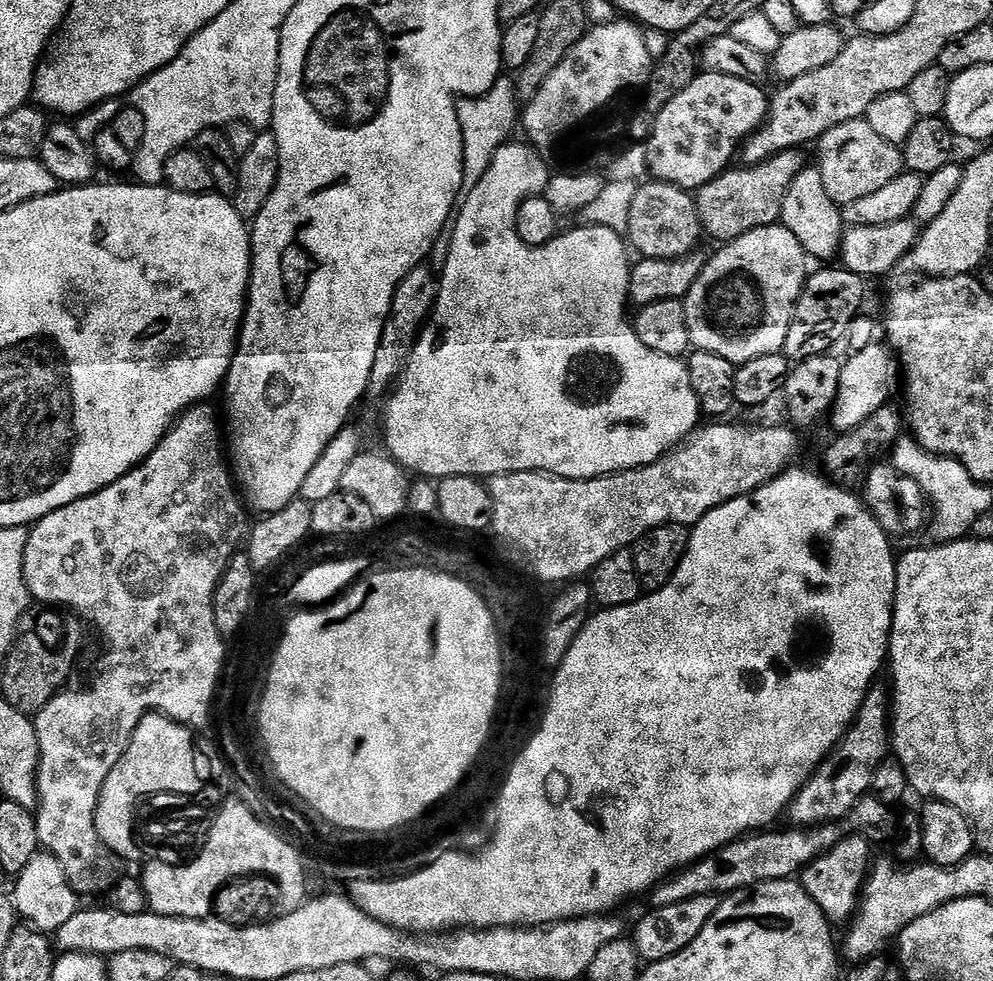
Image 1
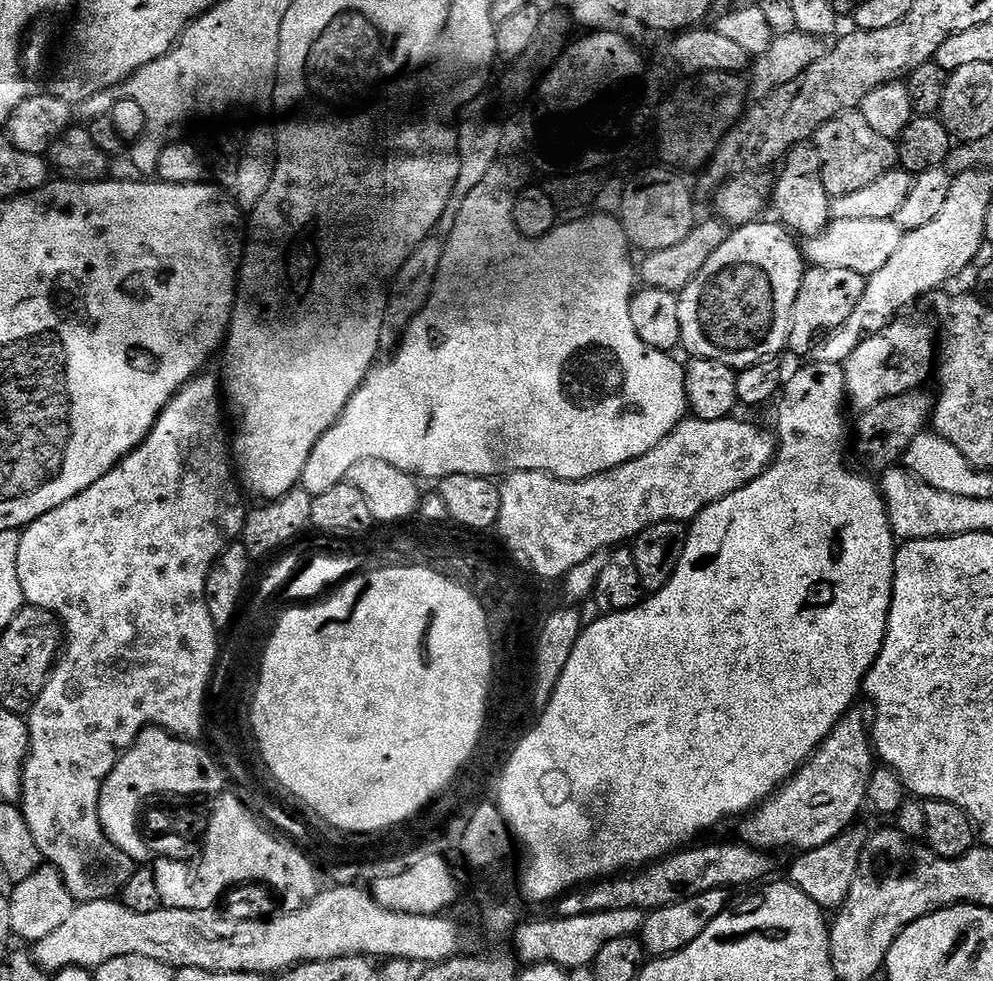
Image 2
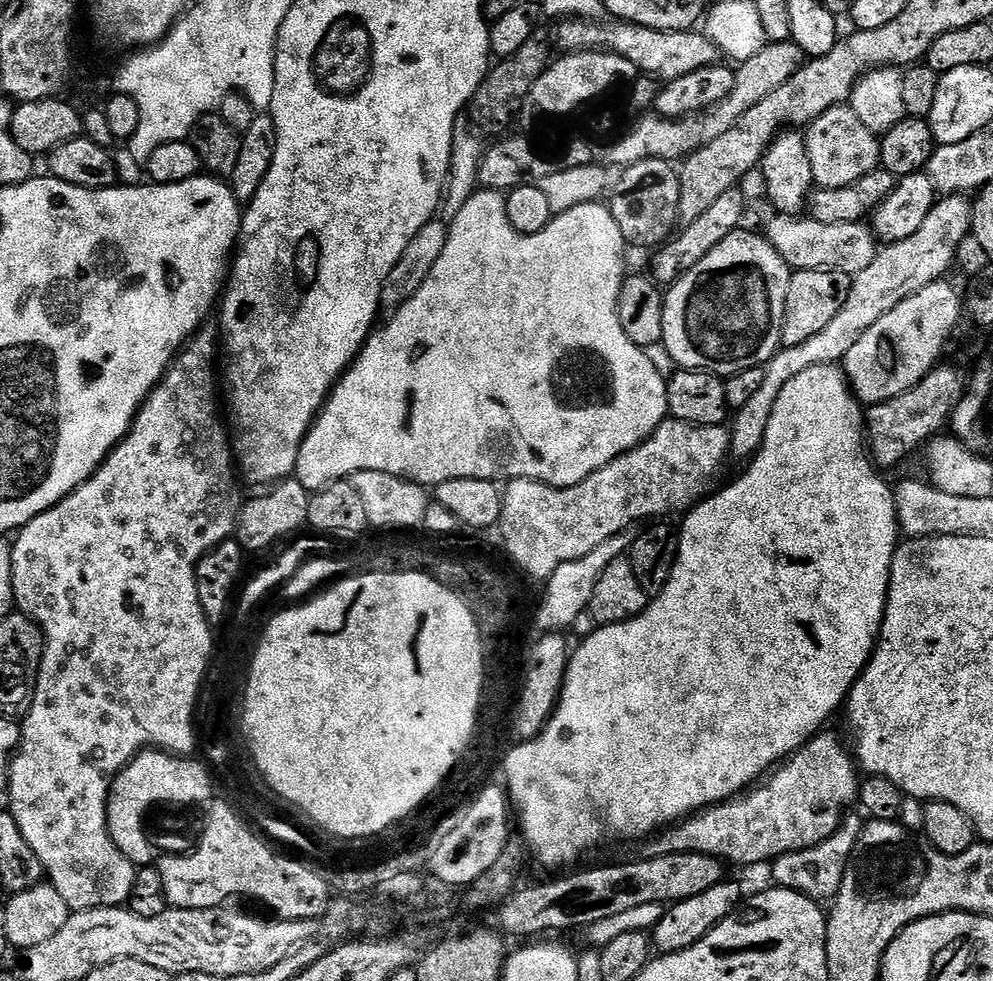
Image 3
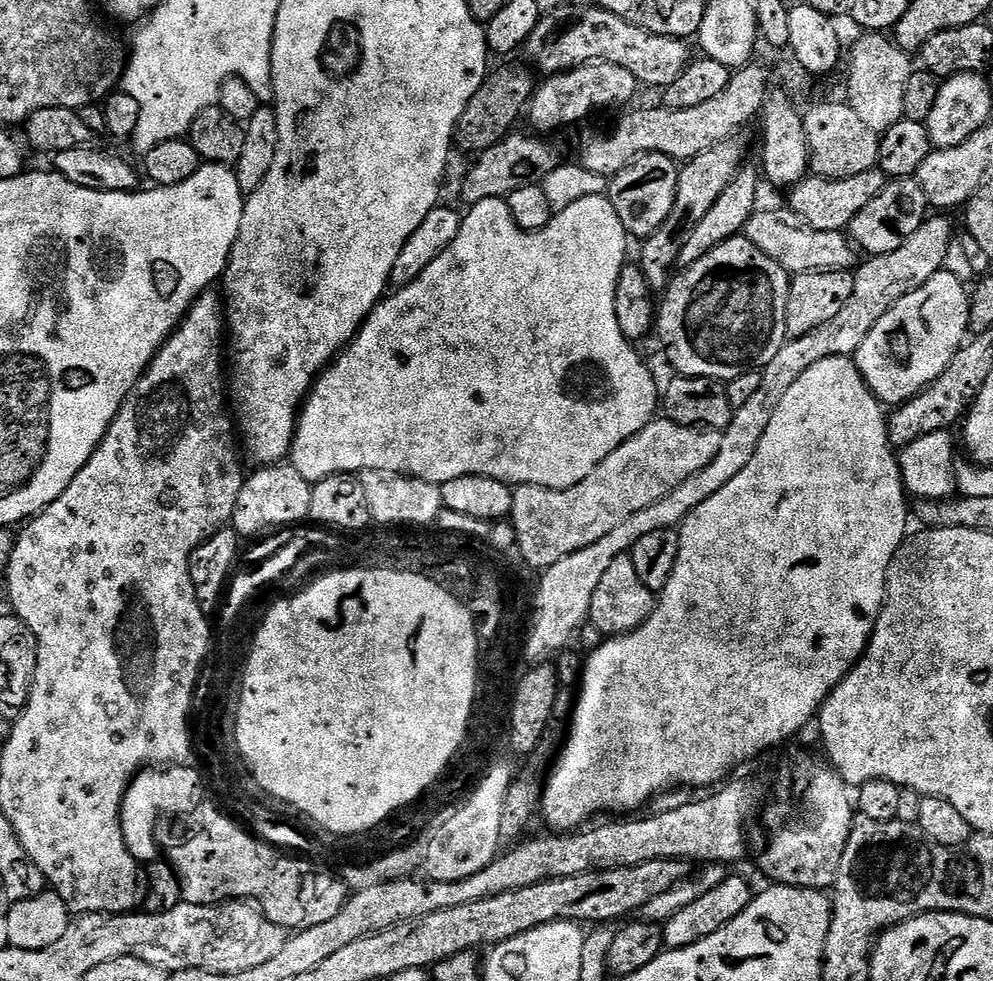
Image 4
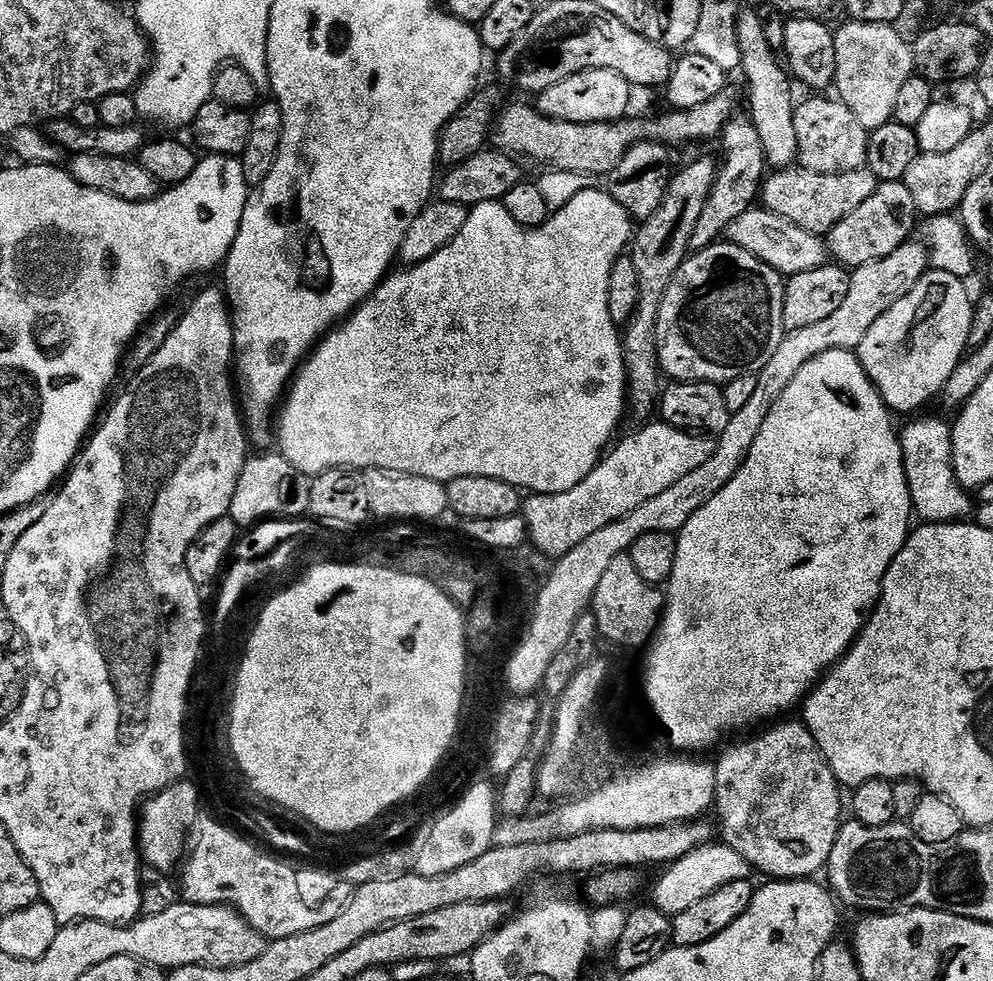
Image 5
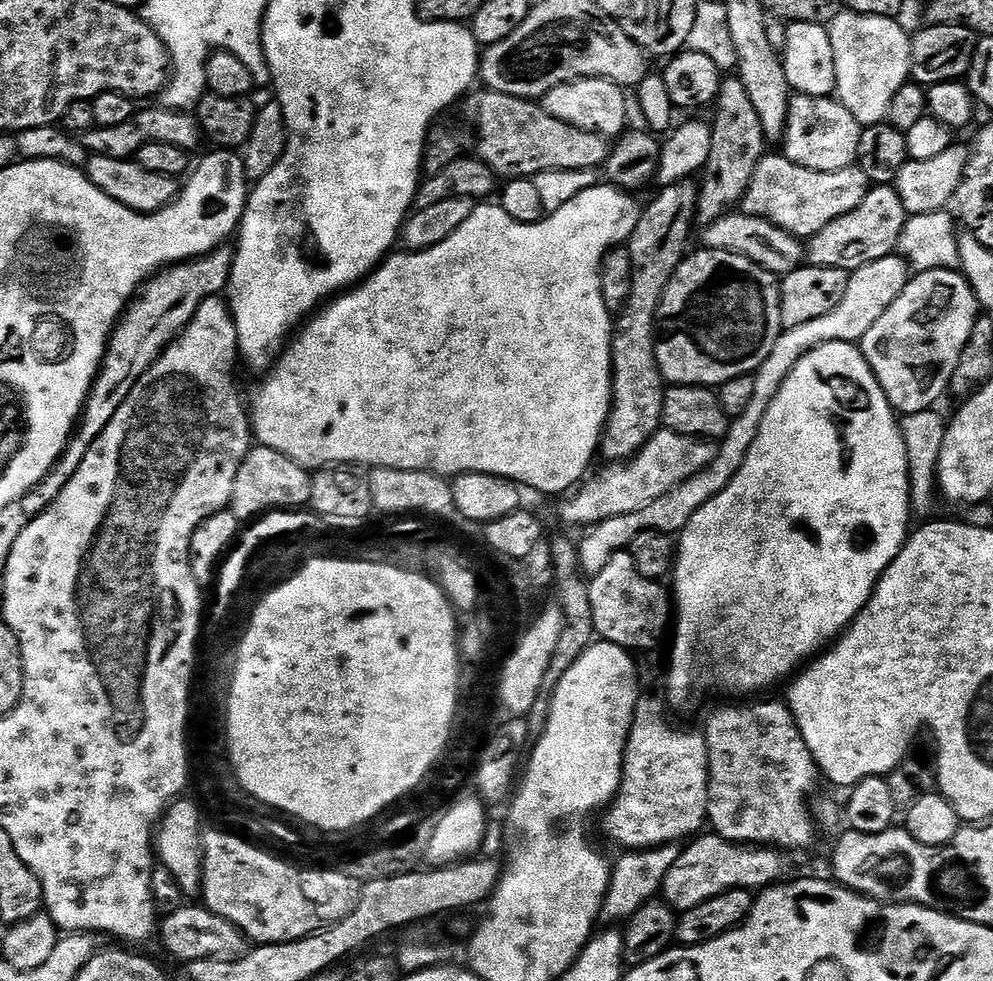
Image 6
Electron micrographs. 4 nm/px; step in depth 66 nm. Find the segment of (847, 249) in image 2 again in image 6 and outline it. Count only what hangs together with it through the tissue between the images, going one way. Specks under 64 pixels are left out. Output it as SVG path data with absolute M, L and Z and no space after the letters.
M733 210L728 215L710 222L710 226L702 229L702 235L703 247L710 250L726 250L730 254L742 254L750 258L750 262L762 266L778 278L783 278L795 268L801 267L806 256L805 245L797 237L774 226L766 218L747 216L743 210Z

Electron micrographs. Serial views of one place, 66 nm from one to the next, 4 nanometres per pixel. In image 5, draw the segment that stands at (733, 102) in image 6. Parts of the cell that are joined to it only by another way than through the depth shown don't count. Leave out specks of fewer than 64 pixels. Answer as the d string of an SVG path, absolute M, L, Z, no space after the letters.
M733 115L718 137L718 145L724 151L724 161L719 161L710 198L706 198L706 206L702 206L702 218L698 218L698 226L694 226L692 252L701 252L717 243L727 233L730 222L734 222L734 218L739 215L746 214L746 210L753 207L761 195L762 185L769 171L768 159L762 150L762 138L758 138L758 130L754 130L751 115L740 115Z

